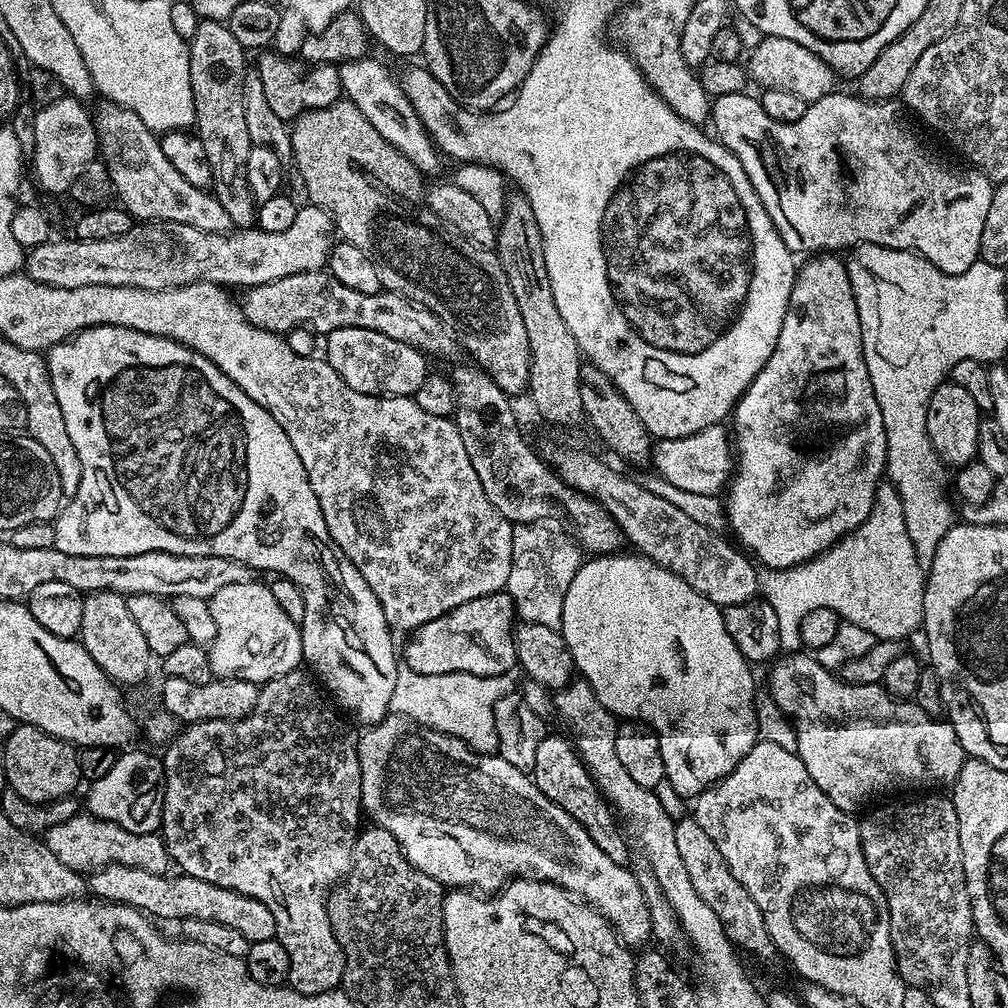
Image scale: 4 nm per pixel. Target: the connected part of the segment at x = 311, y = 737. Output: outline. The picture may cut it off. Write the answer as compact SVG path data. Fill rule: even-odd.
M297 670L269 680L261 687L258 702L254 706L254 710L250 710L250 714L246 714L246 718L241 720L207 720L206 722L189 724L177 735L175 740L163 749L164 813L160 819L160 828L164 844L168 847L171 863L175 867L177 864L180 867L177 869L183 875L202 878L202 882L214 882L218 886L226 886L226 890L238 890L238 894L258 898L258 902L263 902L268 907L270 914L274 914L276 939L286 948L289 958L287 987L292 988L298 994L314 996L322 992L337 991L344 978L346 961L342 946L330 926L328 898L333 889L352 871L352 856L356 853L356 838L362 828L362 823L360 824L360 820L362 821L362 805L360 803L362 798L362 766L358 762L357 729L352 729L347 724L349 721L335 707L332 709L320 697L321 689L314 683L313 677L311 675L308 675L309 677L303 676L302 673L303 671Z

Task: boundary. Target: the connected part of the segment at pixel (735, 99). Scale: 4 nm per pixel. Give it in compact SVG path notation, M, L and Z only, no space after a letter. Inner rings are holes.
M834 90L829 96L811 101L807 105L805 114L796 122L784 122L776 121L766 114L755 95L752 97L752 94L748 92L722 94L712 100L710 125L712 124L713 129L711 128L711 131L714 133L715 139L724 144L726 150L730 150L730 154L734 154L734 158L738 158L738 162L742 162L742 170L746 170L746 178L750 178L762 206L766 206L766 214L770 214L782 242L786 242L786 246L793 254L801 254L800 252L804 252L803 254L832 254L840 250L836 248L851 250L858 244L877 244L894 250L917 252L946 274L962 274L966 270L970 270L970 266L974 266L974 262L980 259L982 226L986 223L986 214L990 210L993 181L989 180L988 175L979 168L965 166L963 163L960 163L961 165L951 164L950 161L943 160L938 153L931 152L920 141L919 134L912 129L913 121L909 119L905 109L896 100L877 102L862 100L856 94L851 95L843 96L840 90Z

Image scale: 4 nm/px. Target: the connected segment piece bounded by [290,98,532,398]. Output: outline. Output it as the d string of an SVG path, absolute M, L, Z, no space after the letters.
M341 98L325 108L304 112L298 119L291 121L290 131L292 133L291 163L296 164L296 172L300 175L301 182L304 183L304 192L308 195L307 199L331 216L335 231L343 243L358 246L358 250L362 250L362 254L366 254L366 258L370 258L370 262L374 262L374 266L378 270L381 289L402 294L407 300L420 304L436 315L459 340L461 349L473 356L471 359L488 373L488 377L509 398L516 398L519 392L523 393L528 387L530 366L532 365L530 362L530 342L526 338L526 326L522 322L521 312L518 311L518 302L514 298L514 290L510 290L510 282L506 278L503 266L500 265L500 257L496 255L495 251L479 248L477 244L471 244L459 232L449 228L446 224L439 222L424 224L427 220L430 220L430 213L427 207L422 206L418 198L423 197L426 191L425 177L416 169L414 162L410 162L410 158L406 158L398 149L390 146L390 142L386 142L386 138L382 138L382 134L378 134L378 130L374 130L374 126L370 126L370 122L366 122L362 110L358 110L358 106L354 106L351 100Z

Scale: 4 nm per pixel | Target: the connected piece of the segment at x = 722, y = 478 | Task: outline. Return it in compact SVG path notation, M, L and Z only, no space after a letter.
M724 424L706 426L706 430L698 430L698 434L686 438L656 440L651 445L650 456L651 452L654 472L680 490L719 497L732 479L734 440Z

